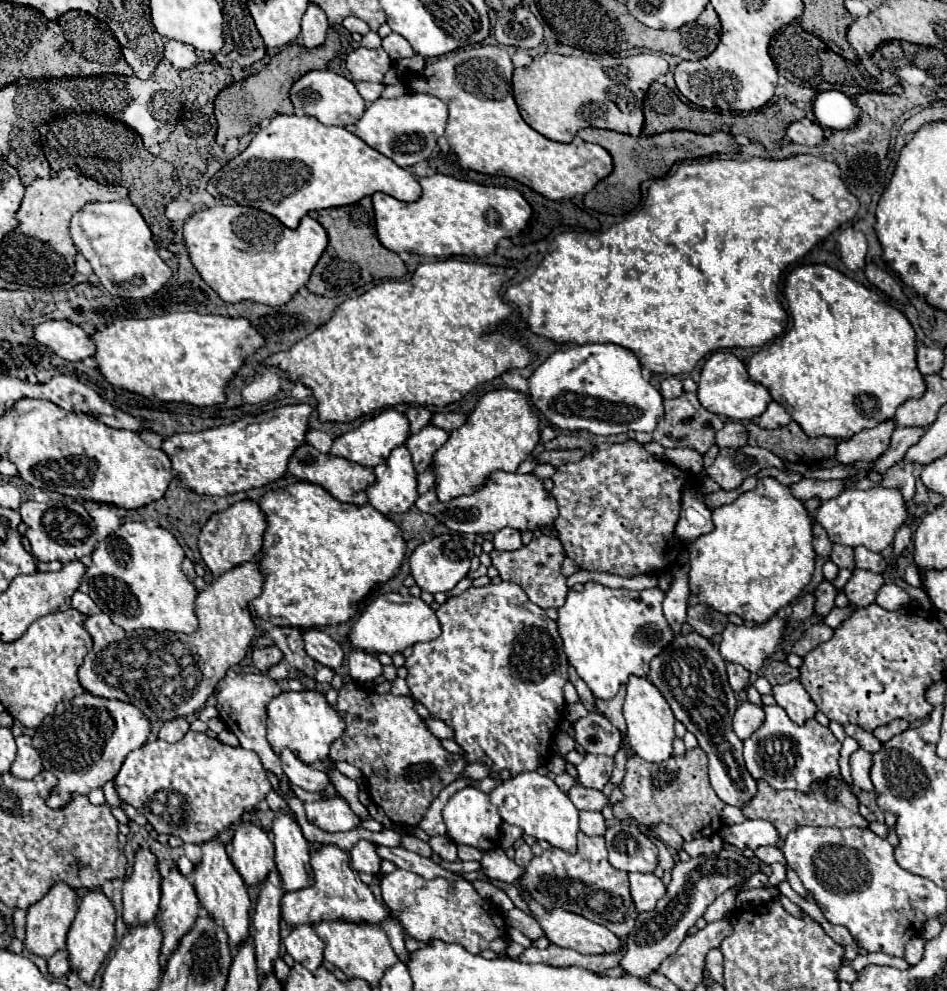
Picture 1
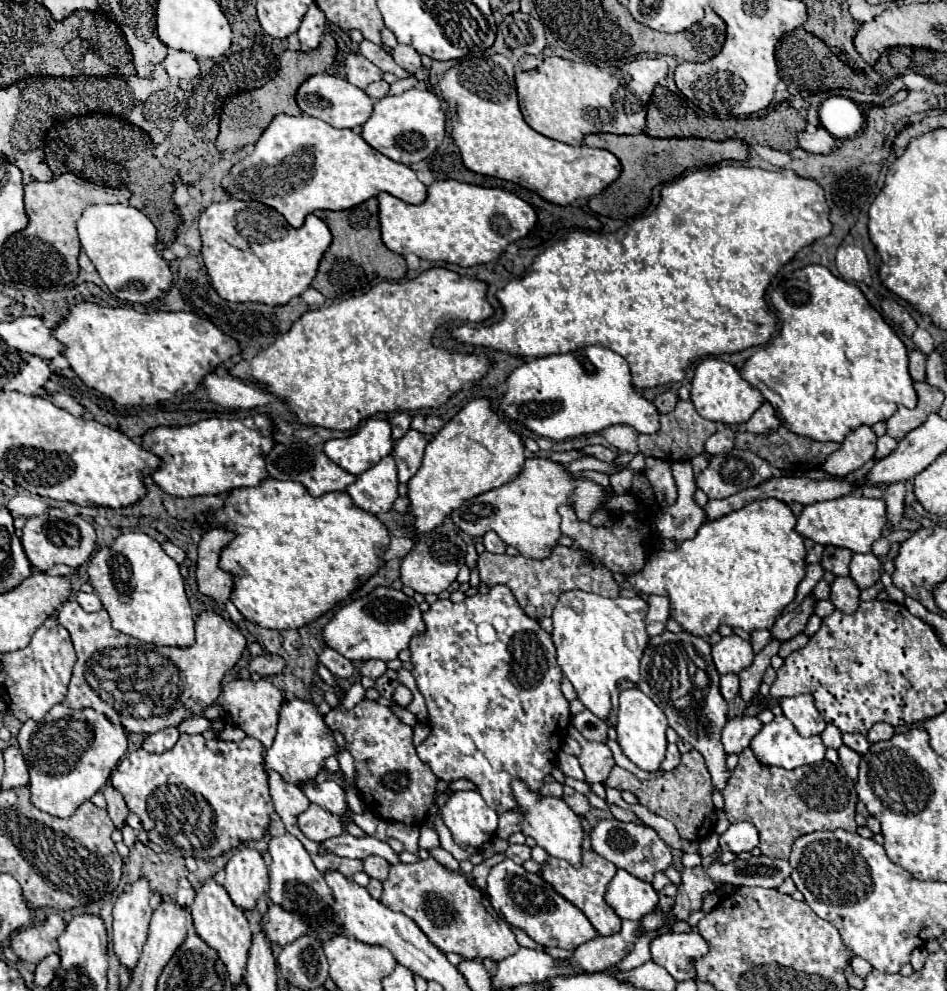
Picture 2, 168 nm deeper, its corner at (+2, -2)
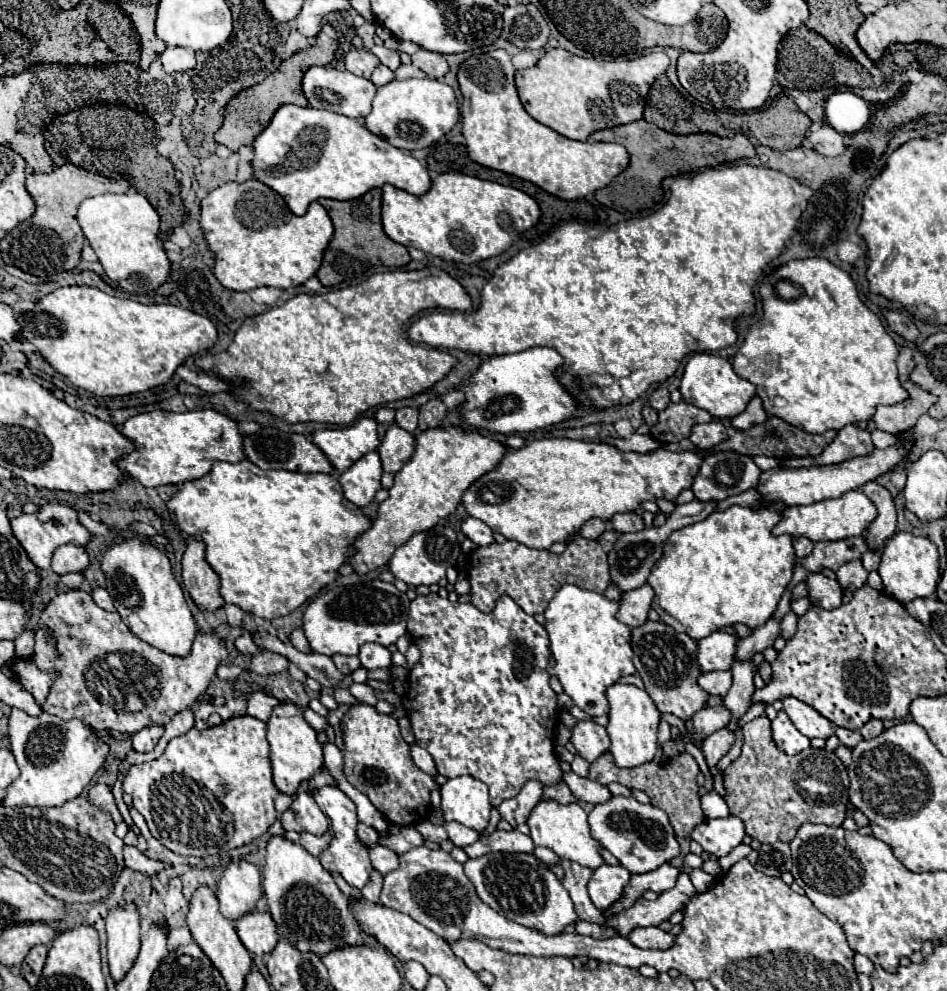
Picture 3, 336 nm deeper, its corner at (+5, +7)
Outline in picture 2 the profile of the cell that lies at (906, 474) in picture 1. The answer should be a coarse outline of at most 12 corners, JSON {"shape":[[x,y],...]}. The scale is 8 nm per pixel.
{"shape":[[865,484],[861,494],[883,498],[889,506],[889,522],[899,524],[903,516],[905,484],[887,488]]}

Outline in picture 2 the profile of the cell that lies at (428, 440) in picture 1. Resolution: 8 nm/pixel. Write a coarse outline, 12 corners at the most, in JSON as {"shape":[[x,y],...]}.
{"shape":[[409,430],[395,442],[393,456],[399,468],[399,482],[421,468],[425,434]]}

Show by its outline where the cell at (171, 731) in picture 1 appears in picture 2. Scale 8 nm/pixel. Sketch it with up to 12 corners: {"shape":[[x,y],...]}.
{"shape":[[175,726],[147,736],[143,748],[161,754],[179,740]]}

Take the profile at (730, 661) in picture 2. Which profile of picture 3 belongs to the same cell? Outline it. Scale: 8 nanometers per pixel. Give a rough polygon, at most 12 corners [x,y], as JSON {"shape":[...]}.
{"shape":[[724,631],[700,639],[702,673],[730,669],[738,639]]}

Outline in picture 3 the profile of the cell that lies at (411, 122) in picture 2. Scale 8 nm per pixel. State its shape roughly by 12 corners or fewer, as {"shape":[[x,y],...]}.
{"shape":[[394,79],[378,87],[366,127],[412,151],[458,123],[450,85]]}

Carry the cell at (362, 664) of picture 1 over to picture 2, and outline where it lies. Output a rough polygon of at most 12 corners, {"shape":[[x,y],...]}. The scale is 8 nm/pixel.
{"shape":[[367,660],[359,674],[375,680],[387,666],[383,660]]}

